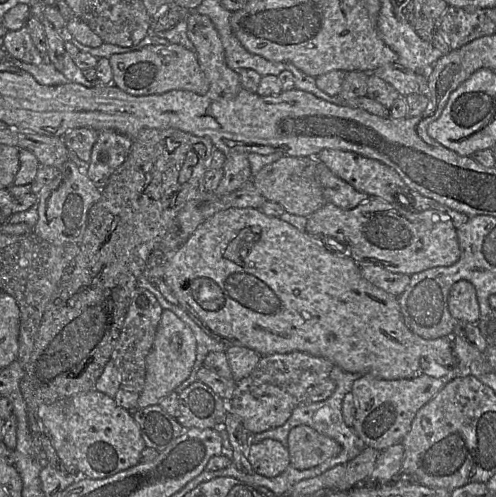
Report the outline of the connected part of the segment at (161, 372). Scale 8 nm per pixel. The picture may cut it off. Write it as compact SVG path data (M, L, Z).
M164 309L157 328L153 347L146 359L146 380L139 394L138 407L155 405L174 392L191 374L196 361L197 342L191 328L174 312Z

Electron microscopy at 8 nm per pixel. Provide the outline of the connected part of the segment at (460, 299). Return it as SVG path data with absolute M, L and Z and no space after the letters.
M459 280L450 289L448 297L450 314L458 321L476 324L480 317L480 308L473 284Z

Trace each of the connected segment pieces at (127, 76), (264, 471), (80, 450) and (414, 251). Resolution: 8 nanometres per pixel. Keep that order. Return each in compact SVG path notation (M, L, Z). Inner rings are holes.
M153 44L139 50L113 54L109 63L113 73L113 84L133 95L161 94L180 89L205 95L209 90L209 81L195 52L179 44Z
M271 438L252 442L248 460L254 472L266 477L277 476L290 465L287 447L280 441Z
M95 389L42 406L39 417L57 453L60 466L79 478L106 478L133 467L140 463L141 453L146 447L133 411L120 407L112 397Z
M377 197L352 209L326 203L308 216L305 230L311 236L330 236L336 240L334 244L345 244L347 255L359 265L377 265L410 276L436 266L451 266L461 255L456 228L443 213L405 210Z

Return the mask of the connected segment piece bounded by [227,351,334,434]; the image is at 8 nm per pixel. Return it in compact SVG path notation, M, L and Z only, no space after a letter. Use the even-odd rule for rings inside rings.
M298 351L262 356L253 372L237 381L233 397L227 401L228 411L239 416L243 425L251 434L281 426L289 419L293 410L305 401L308 389L328 378L333 367L333 363L325 358Z

